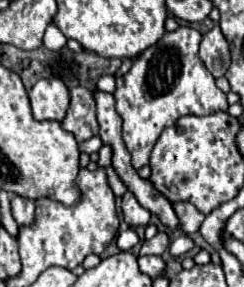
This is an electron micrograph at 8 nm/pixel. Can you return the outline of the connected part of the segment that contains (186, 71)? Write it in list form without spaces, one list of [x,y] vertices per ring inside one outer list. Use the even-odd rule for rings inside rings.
[[[179,27],[173,33],[165,33],[161,41],[147,47],[133,63],[127,75],[117,77],[117,113],[123,119],[123,141],[131,153],[133,167],[149,165],[153,145],[161,131],[171,127],[181,115],[207,115],[227,111],[227,95],[217,89],[215,77],[207,71],[199,59],[201,33],[191,27]]]

